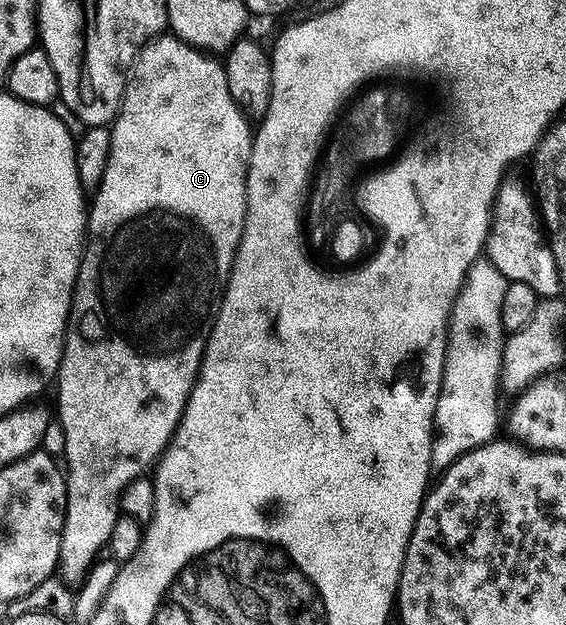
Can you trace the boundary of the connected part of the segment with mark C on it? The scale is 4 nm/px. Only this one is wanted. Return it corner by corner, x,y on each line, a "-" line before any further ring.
161,35
148,42
143,49
140,50
135,62
134,68
130,73
130,80
124,87
124,101
120,105
120,111
116,114
116,120
110,126
112,134
112,146
108,152
108,163
106,171
103,175
103,181
100,188
95,190
93,199
90,201
90,208
87,210
88,227
86,230
86,248
84,250
84,259
80,262
80,277
76,281
76,291
72,303
72,315
70,324
66,334
64,343
64,354
60,360
60,371
58,374
58,385
60,381
60,425
64,428
64,457
68,460
66,464
66,480
68,482
68,506
66,507
66,516
64,517
64,530
62,531
62,543
60,544
60,563
58,566
58,576
65,585
75,587
80,585
88,577
88,572
92,569
92,564
96,561
96,556
100,552
105,552
106,546
111,539
111,532
114,531
114,525
120,508
120,493
127,487
135,477
145,476
159,462
163,452
168,448
168,442
176,436
176,428
180,426
180,420
184,414
186,403
190,399
192,389
196,385
196,379
200,376
200,364
204,358
204,348
208,346
208,337
212,333
212,328
216,322
216,316
220,310
220,304
224,301
224,293
228,290
228,276
232,273
232,264
236,262
236,252
239,251
246,232
246,222
250,217
248,208
248,194
250,186
248,183
248,161
252,158
252,142
254,140
254,129
250,124
249,118
236,100
230,95
230,83
228,76
221,64
215,56
209,55
193,45
186,44
175,35

